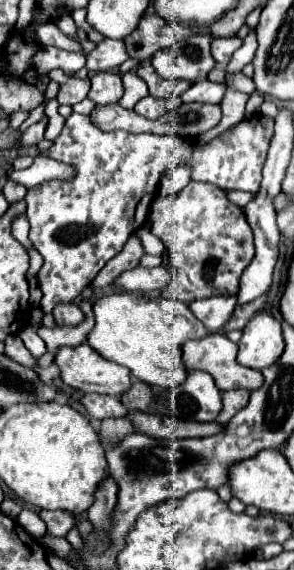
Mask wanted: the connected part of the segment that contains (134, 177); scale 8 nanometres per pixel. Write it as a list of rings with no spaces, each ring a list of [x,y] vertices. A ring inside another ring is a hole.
[[[72,113],[44,155],[72,165],[76,169],[74,177],[70,181],[52,179],[26,193],[30,241],[44,257],[44,265],[38,271],[38,285],[44,293],[40,301],[42,311],[52,313],[58,303],[72,303],[92,283],[96,273],[122,251],[128,237],[146,223],[148,207],[168,171],[186,165],[194,181],[258,193],[272,133],[274,119],[256,113],[198,147],[194,139],[182,135],[104,133],[92,125],[90,117]],[[142,201],[144,209],[140,209]]]

